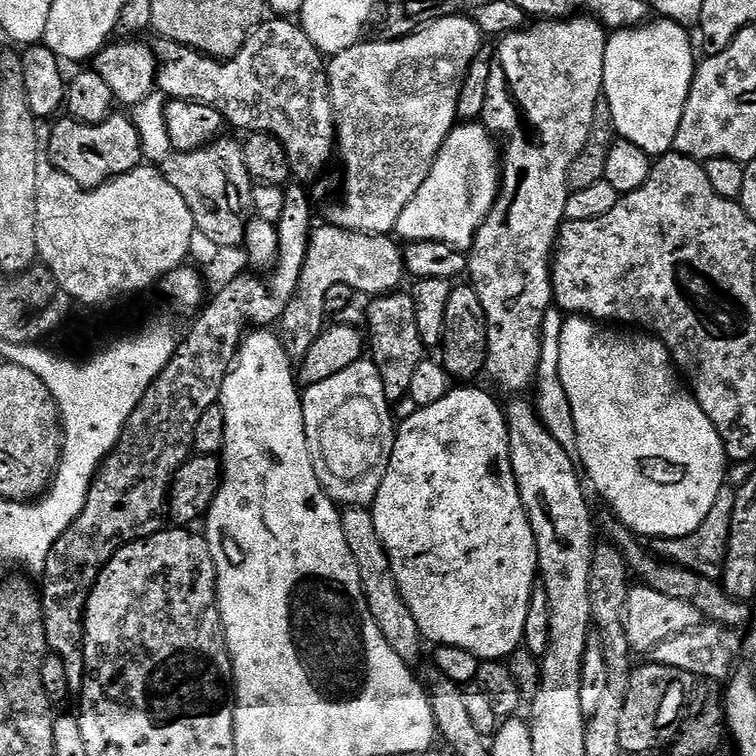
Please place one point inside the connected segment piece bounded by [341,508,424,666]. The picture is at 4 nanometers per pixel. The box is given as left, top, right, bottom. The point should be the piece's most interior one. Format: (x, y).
(393, 618)

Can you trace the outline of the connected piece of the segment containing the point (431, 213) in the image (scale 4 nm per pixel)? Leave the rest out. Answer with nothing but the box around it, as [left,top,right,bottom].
[395,123,502,250]

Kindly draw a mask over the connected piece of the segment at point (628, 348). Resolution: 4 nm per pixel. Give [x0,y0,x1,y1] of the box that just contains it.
[558,315,730,540]

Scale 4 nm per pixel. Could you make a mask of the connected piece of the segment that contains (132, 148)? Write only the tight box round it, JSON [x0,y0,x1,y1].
[46,114,142,188]

